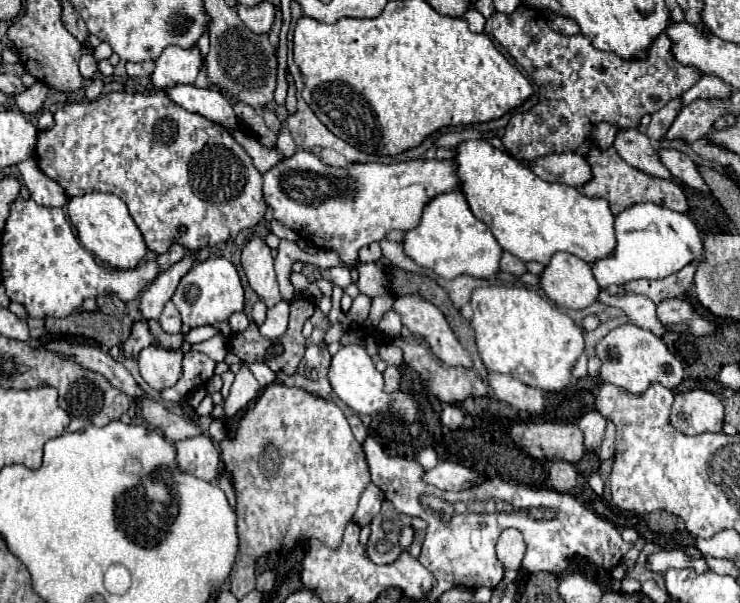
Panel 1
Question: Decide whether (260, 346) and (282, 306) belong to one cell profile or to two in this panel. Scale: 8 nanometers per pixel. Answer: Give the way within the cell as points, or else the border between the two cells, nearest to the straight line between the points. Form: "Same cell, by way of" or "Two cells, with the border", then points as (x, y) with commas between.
Two cells, with the border (259, 326), (263, 337), (267, 337), (267, 339), (278, 339), (281, 337), (289, 324), (290, 304)

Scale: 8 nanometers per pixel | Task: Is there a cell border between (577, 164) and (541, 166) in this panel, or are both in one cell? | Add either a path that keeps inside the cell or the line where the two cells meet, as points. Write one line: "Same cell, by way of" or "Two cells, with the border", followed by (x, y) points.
Same cell, by way of (560, 163)

